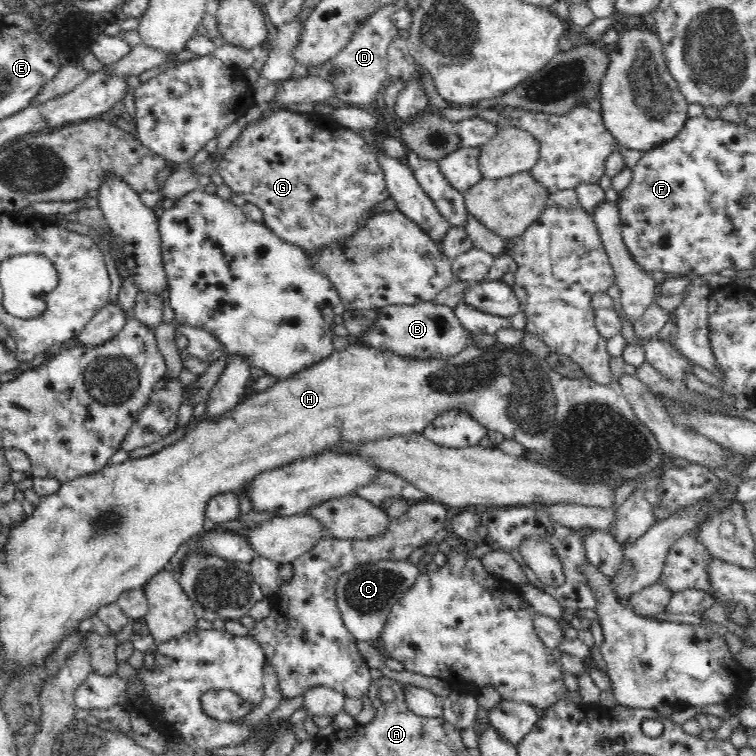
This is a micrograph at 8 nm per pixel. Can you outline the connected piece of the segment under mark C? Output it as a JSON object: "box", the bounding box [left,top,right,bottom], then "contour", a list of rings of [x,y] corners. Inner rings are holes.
{"box":[335,560,420,641],"contour":[[[378,560],[362,563],[354,568],[353,572],[342,573],[337,580],[335,594],[341,618],[351,636],[357,641],[380,638],[390,610],[410,588],[413,588],[418,576],[420,573],[417,566],[409,560]]]}

